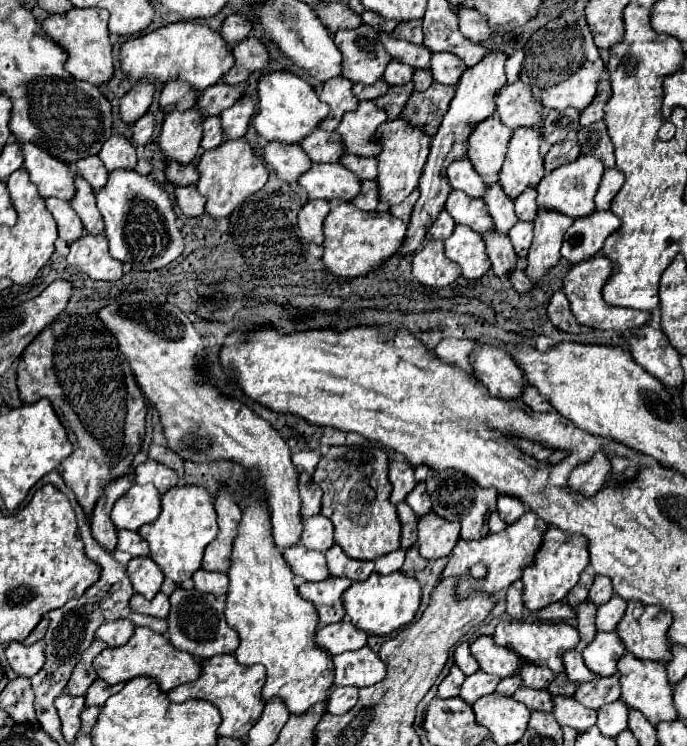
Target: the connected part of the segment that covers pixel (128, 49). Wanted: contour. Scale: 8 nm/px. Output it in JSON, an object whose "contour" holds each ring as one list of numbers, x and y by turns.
{"contour":[[172,23,172,25,166,25,166,27,160,27,144,37,134,37,134,39,128,39,124,45,122,45,122,51,120,51,120,61,122,61,122,69,124,73,130,77,130,79,142,79,146,77,148,81,154,81,154,83,166,83,170,79,182,79,190,85,194,85,194,89,198,91,204,91,206,87,218,83,234,65,234,55,232,55,232,47,224,41,224,37,210,29,208,25,200,25,200,23]]}

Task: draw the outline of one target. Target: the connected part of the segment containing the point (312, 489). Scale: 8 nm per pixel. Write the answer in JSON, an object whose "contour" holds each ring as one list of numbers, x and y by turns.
{"contour":[[300,475,300,499,302,499,302,517,318,515,322,509,322,489,308,475]]}

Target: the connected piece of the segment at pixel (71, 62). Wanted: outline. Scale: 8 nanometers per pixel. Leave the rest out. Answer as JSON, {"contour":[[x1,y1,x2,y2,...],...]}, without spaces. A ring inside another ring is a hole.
{"contour":[[72,9,64,15,50,15,42,23,42,29,68,53,66,71,70,71,74,79,90,85,102,85,114,75,108,17,110,13,106,13,106,9]]}

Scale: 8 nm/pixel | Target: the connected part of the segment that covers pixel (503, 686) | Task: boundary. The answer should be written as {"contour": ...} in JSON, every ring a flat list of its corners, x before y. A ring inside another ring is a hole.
{"contour":[[516,673,514,677,506,677,506,679,502,679,502,681,498,683,498,689,496,689,496,693,500,693,500,695,506,695,506,697,512,697,520,685,522,685,522,681,520,681,520,675]]}

